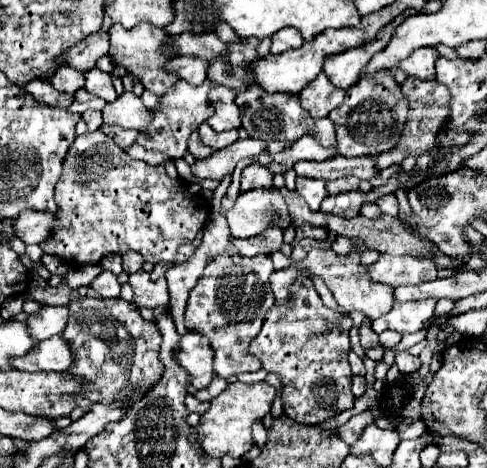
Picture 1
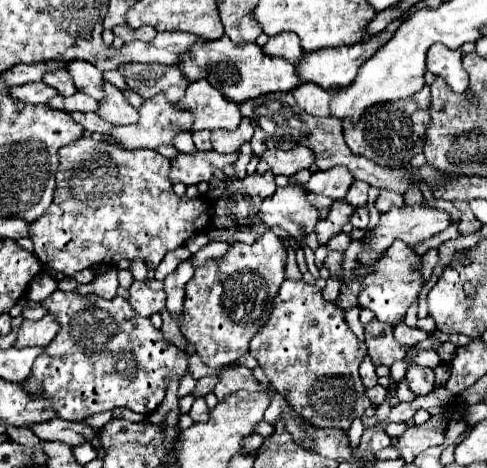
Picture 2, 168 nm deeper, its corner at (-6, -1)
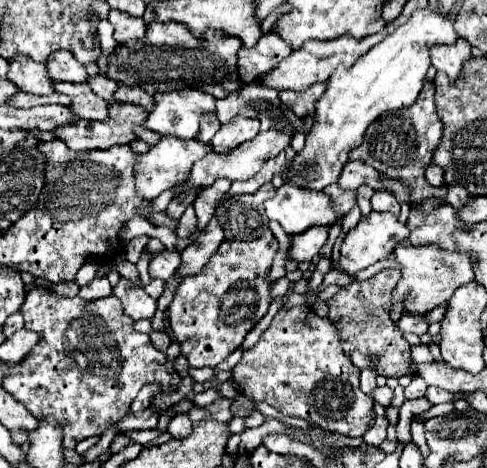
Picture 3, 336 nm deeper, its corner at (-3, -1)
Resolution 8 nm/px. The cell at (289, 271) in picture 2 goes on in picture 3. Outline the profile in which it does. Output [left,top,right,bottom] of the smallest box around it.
[270,277,290,300]

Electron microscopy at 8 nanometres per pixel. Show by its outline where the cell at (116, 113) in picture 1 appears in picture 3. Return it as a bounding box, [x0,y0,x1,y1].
[54,83,108,121]

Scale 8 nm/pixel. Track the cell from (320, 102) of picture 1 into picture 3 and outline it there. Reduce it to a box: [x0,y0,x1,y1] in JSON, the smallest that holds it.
[280,83,326,117]

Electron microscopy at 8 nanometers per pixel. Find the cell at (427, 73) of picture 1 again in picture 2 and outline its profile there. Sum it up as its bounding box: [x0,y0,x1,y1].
[427,43,469,93]

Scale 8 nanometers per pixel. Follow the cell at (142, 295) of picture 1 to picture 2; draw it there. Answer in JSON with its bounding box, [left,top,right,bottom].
[129,281,165,317]

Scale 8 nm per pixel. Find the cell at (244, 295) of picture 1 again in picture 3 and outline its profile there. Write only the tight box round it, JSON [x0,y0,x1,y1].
[168,231,278,367]

